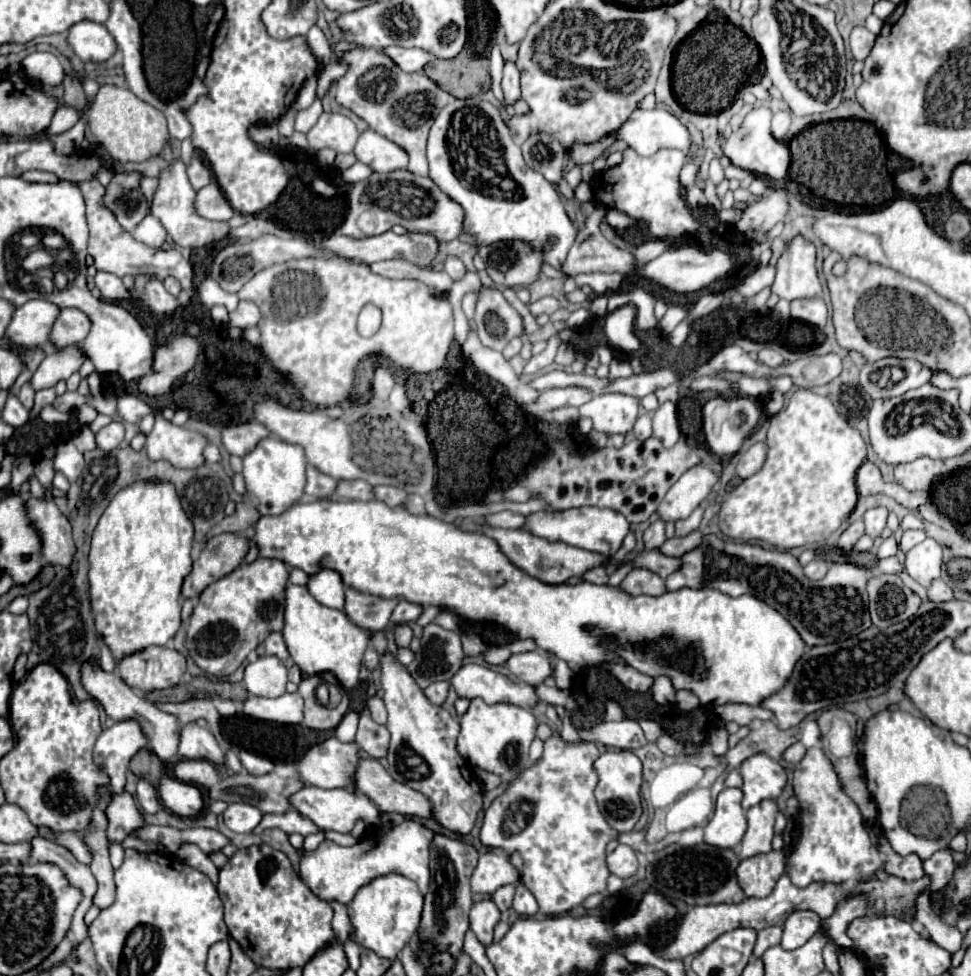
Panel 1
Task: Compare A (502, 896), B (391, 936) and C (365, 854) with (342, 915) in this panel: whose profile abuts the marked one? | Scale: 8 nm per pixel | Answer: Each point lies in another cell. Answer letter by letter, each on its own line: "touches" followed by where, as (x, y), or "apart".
A: apart
B: touches (350, 921)
C: touches (339, 902)

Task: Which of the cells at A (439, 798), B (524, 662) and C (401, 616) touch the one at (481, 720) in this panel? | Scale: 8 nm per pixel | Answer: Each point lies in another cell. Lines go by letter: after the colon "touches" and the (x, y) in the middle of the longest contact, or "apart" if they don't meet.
A: touches (456, 746)
B: apart
C: apart

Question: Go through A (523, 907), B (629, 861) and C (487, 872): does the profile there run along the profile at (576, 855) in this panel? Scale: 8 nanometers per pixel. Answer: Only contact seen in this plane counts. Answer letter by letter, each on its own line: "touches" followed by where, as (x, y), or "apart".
A: touches (531, 894)
B: touches (607, 865)
C: touches (502, 850)

